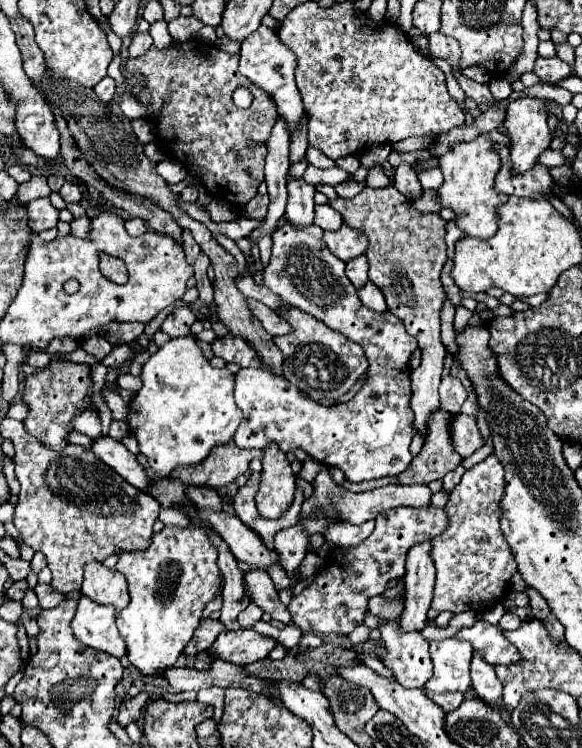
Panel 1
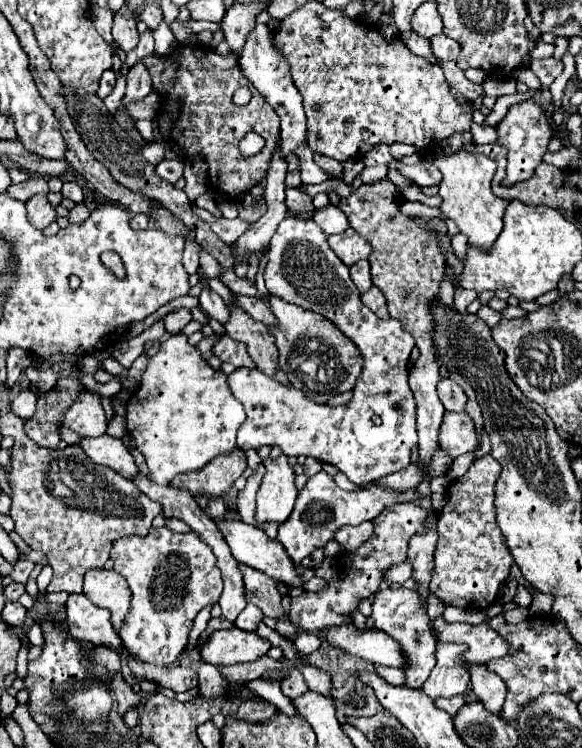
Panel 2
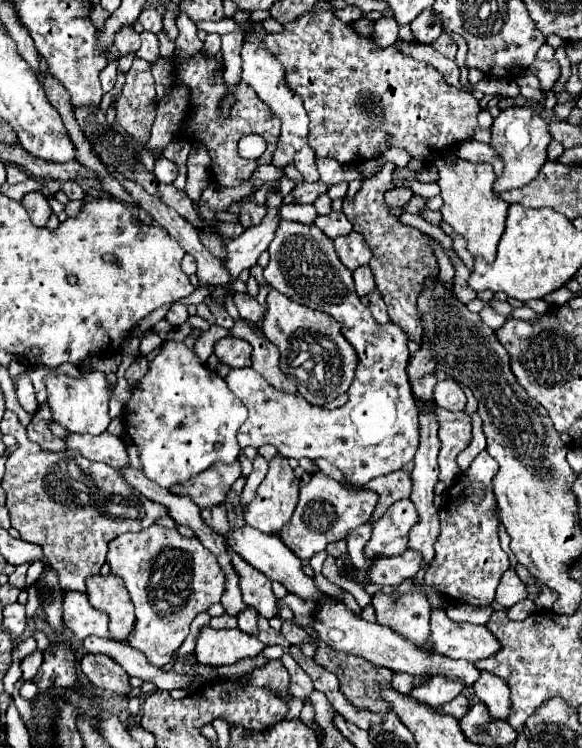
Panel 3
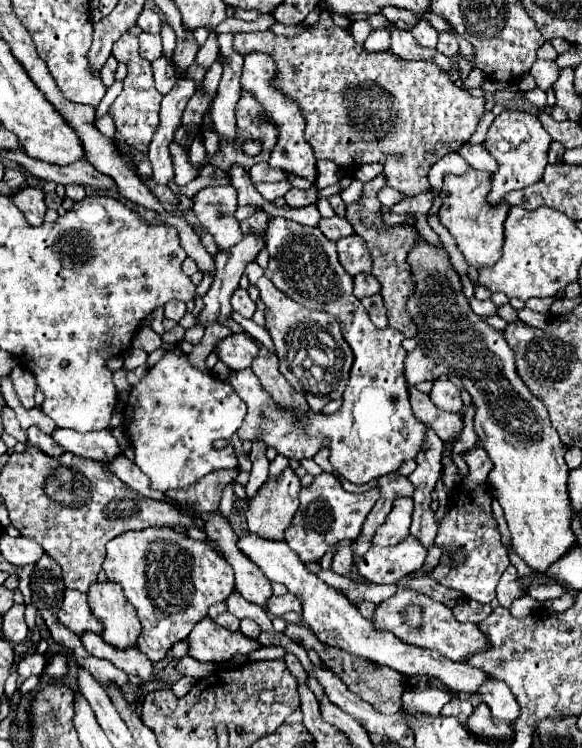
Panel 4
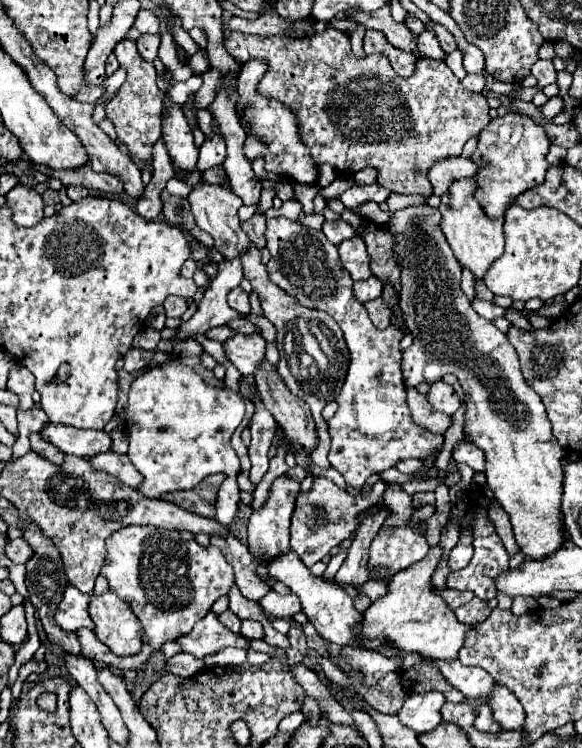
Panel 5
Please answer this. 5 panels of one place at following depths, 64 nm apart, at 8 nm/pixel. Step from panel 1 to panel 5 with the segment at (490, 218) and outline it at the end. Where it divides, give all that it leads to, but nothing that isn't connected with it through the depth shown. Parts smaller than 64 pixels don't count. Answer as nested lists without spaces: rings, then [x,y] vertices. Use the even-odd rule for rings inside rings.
[[[472,178],[456,180],[446,194],[440,198],[438,210],[442,212],[442,232],[454,250],[456,260],[468,268],[478,280],[484,280],[484,272],[490,268],[490,264],[504,252],[504,232],[502,232],[502,218],[488,220],[482,212],[480,204],[472,198],[474,186]]]

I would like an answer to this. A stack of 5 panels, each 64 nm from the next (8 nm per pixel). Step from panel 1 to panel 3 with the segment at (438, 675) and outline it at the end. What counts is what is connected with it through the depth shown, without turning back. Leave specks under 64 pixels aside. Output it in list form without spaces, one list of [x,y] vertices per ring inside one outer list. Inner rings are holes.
[[[432,676],[428,678],[424,684],[420,684],[420,688],[412,688],[412,696],[414,700],[430,706],[430,708],[438,708],[444,702],[450,702],[454,696],[458,696],[462,692],[462,684],[460,682],[448,682],[440,676]]]

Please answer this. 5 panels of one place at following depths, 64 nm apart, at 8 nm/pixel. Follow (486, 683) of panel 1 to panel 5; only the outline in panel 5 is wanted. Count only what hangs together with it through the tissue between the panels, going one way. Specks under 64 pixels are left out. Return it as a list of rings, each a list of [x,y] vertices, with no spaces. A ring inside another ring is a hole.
[[[496,684],[496,692],[490,696],[488,704],[494,718],[500,722],[502,730],[522,730],[524,728],[524,708],[520,700],[504,686]]]

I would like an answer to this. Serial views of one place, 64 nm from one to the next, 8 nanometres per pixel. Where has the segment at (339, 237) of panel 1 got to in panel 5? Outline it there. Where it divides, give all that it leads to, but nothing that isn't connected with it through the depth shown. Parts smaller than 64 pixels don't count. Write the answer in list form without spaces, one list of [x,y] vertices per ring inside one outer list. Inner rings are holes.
[[[354,236],[350,240],[344,240],[340,246],[340,262],[350,272],[352,280],[368,280],[372,276],[368,252],[364,248],[364,240],[360,236]]]

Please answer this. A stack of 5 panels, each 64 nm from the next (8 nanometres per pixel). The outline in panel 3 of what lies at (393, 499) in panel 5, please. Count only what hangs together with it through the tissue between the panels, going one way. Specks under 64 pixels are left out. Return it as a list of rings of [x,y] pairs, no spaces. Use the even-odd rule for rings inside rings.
[[[404,498],[388,508],[388,512],[376,522],[372,538],[368,540],[364,554],[374,556],[396,556],[408,546],[408,532],[418,522],[418,512],[410,498]]]

